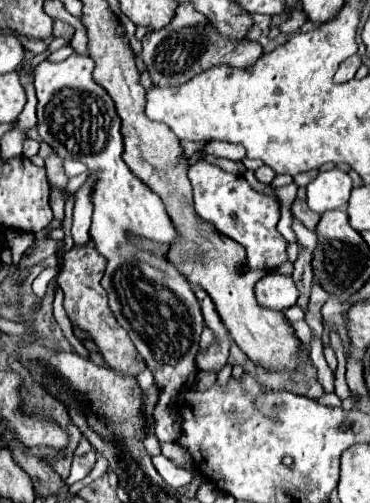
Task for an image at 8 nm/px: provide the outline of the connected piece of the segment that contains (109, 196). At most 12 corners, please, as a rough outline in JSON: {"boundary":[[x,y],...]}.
{"boundary":[[94,61],[36,65],[38,133],[96,177],[90,239],[102,287],[160,389],[174,442],[204,319],[170,261],[160,197],[124,163]]}

